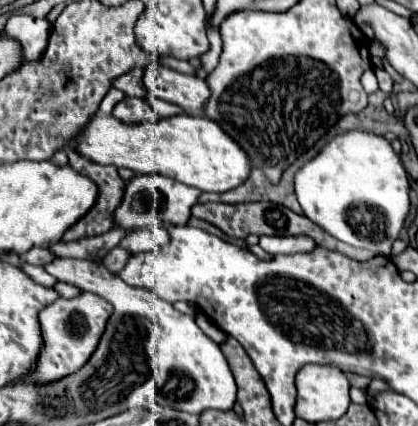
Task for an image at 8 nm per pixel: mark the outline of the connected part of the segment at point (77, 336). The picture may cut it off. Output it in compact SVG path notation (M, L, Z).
M81 292L77 298L69 298L69 300L57 298L53 304L45 306L39 312L39 324L43 334L41 354L33 370L25 374L19 382L51 384L79 372L95 352L111 312L113 308L109 306L109 302L105 302L101 296L95 296L91 292Z

